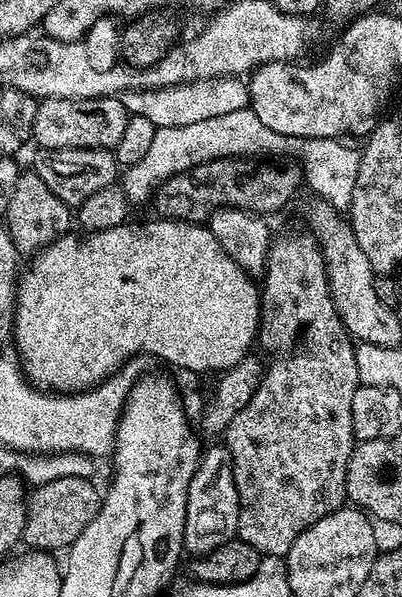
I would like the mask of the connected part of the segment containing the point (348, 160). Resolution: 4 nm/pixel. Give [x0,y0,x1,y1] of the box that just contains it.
[121,107,361,211]

